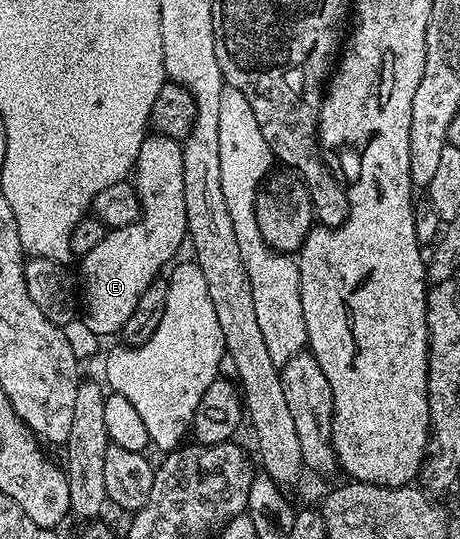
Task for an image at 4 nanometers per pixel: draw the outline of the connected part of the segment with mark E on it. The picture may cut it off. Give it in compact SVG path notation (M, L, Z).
M156 133L146 134L140 143L141 148L138 151L136 148L135 151L135 175L137 171L135 186L141 202L140 220L126 227L114 227L106 230L103 241L99 241L99 245L95 245L95 249L91 249L91 253L87 253L80 260L81 275L85 278L85 287L83 283L83 320L87 328L91 329L91 333L100 337L116 336L121 327L127 325L127 317L131 317L135 305L139 305L139 297L143 297L147 285L154 283L162 272L178 258L178 256L176 257L177 250L180 249L181 242L183 244L186 242L189 230L187 205L183 201L183 149L181 143L176 139Z

